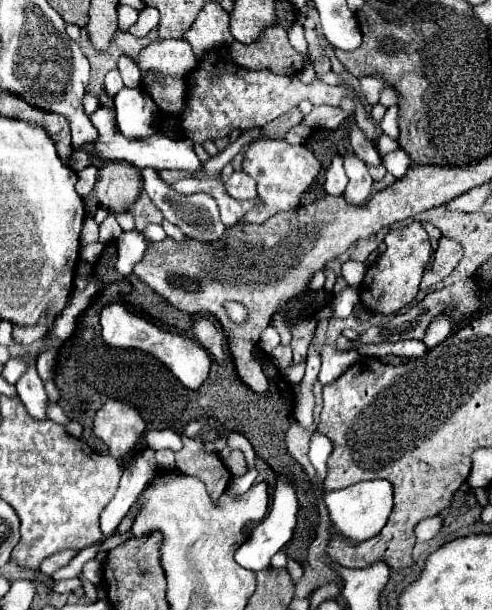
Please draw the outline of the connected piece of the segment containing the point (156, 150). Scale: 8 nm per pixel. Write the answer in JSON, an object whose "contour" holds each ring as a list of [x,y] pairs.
{"contour":[[[99,108],[93,116],[91,116],[91,122],[95,124],[95,128],[99,130],[99,148],[97,148],[97,156],[103,158],[103,160],[127,160],[131,162],[133,166],[137,168],[145,168],[145,166],[151,166],[155,170],[183,170],[187,172],[191,178],[199,178],[201,172],[203,172],[203,164],[201,160],[197,158],[195,150],[193,150],[193,140],[191,138],[183,138],[183,140],[171,140],[167,138],[165,134],[157,132],[153,136],[147,136],[147,138],[125,138],[121,134],[115,134],[113,132],[113,126],[111,126],[111,112],[107,108]]]}

